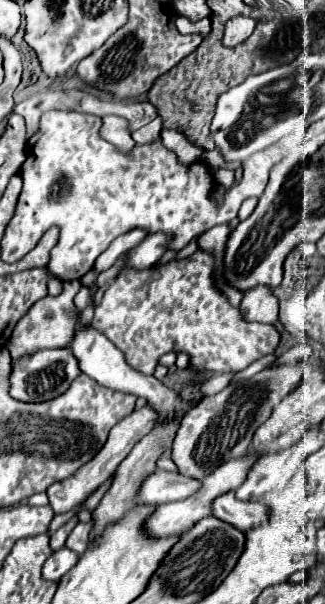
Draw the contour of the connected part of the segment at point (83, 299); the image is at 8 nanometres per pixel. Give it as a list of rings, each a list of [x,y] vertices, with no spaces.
[[[82,287],[80,291],[78,291],[78,295],[76,295],[76,299],[74,299],[74,305],[76,305],[76,311],[78,313],[82,313],[88,305],[92,305],[94,303],[94,299],[92,299],[92,295],[90,295],[90,289],[88,287]]]

